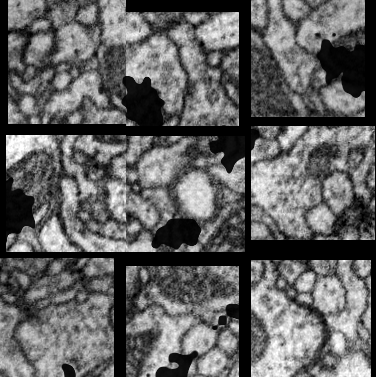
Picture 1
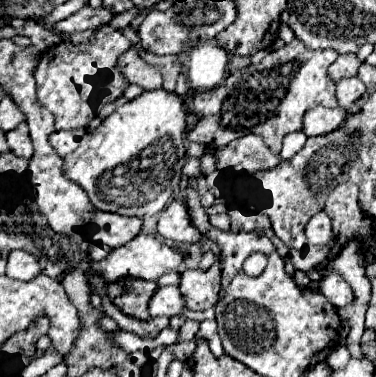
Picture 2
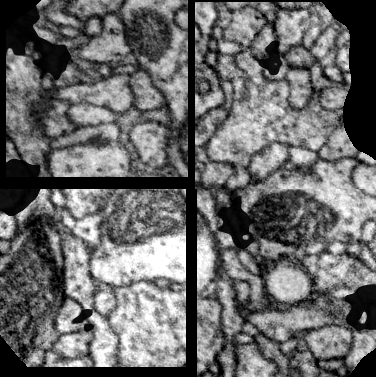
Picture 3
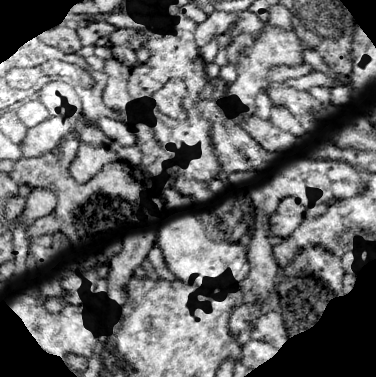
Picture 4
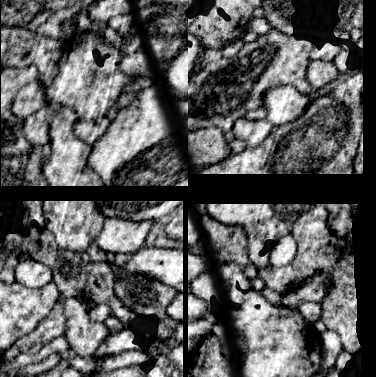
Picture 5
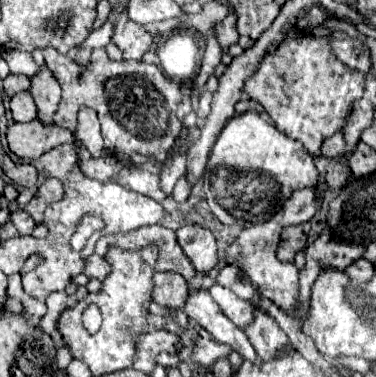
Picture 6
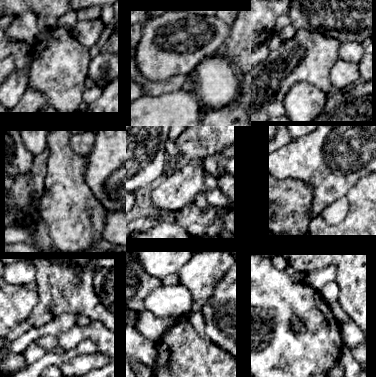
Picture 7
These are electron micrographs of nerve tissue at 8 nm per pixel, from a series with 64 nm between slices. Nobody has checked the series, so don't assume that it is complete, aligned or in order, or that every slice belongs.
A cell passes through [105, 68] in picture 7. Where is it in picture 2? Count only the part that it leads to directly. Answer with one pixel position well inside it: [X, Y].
[137, 72]

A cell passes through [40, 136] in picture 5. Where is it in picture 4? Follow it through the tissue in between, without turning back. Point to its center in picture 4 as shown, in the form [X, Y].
[270, 327]

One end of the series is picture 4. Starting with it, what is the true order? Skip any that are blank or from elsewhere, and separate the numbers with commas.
4, 6, 3, 1, 2, 5, 7

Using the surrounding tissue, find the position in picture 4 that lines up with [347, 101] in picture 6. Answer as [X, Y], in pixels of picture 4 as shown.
[208, 354]

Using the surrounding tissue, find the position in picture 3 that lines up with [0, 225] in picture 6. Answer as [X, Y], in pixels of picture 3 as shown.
[315, 43]

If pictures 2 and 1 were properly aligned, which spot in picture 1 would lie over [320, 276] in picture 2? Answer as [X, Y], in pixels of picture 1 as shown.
[314, 284]

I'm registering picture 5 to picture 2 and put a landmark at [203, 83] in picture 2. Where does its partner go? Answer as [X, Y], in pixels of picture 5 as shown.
[180, 88]

